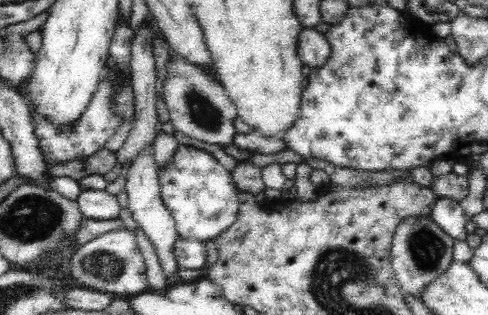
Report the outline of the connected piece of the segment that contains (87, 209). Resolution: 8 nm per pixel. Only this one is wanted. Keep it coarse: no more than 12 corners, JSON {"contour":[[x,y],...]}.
{"contour":[[84,189],[76,197],[90,219],[116,219],[123,199]]}

